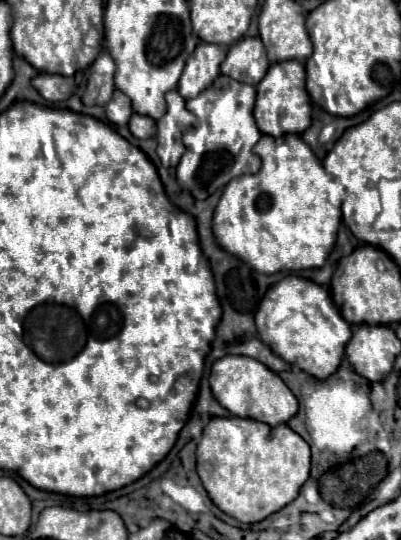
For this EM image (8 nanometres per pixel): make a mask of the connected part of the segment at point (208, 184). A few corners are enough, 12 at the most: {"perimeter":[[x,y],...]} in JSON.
{"perimeter":[[227,75],[187,101],[179,191],[259,171],[255,87]]}

